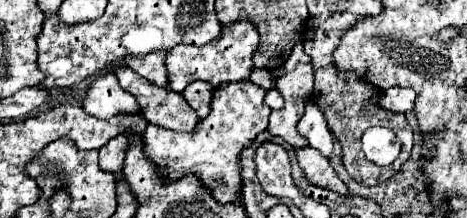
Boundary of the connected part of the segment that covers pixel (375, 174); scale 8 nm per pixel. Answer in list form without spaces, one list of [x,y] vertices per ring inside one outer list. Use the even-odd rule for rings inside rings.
[[[323,67],[323,69],[317,69],[315,71],[315,91],[313,91],[313,101],[317,107],[321,107],[325,119],[327,119],[327,125],[329,129],[335,133],[335,135],[345,135],[345,139],[341,141],[341,157],[343,161],[347,161],[347,171],[351,175],[351,179],[355,179],[357,183],[363,183],[363,185],[377,185],[377,183],[383,183],[387,181],[389,177],[393,177],[401,165],[409,159],[411,155],[411,147],[413,147],[413,129],[411,125],[407,123],[405,117],[401,117],[399,113],[393,113],[393,111],[385,111],[379,107],[379,95],[381,95],[381,89],[365,83],[363,79],[359,79],[355,73],[345,73],[345,75],[337,75],[335,67]],[[377,123],[393,123],[393,131],[399,135],[403,147],[401,147],[401,153],[399,153],[399,161],[389,165],[389,167],[379,167],[375,165],[373,161],[365,159],[363,151],[361,151],[361,135],[377,125]]]

